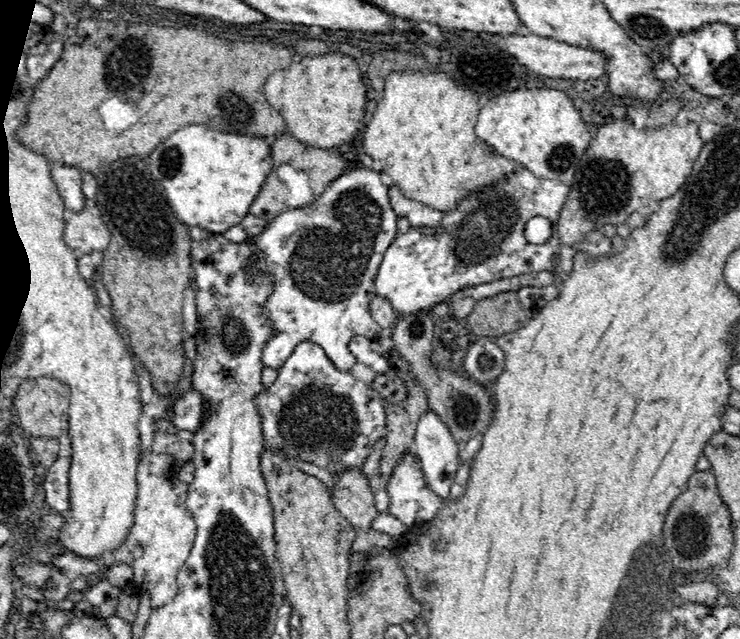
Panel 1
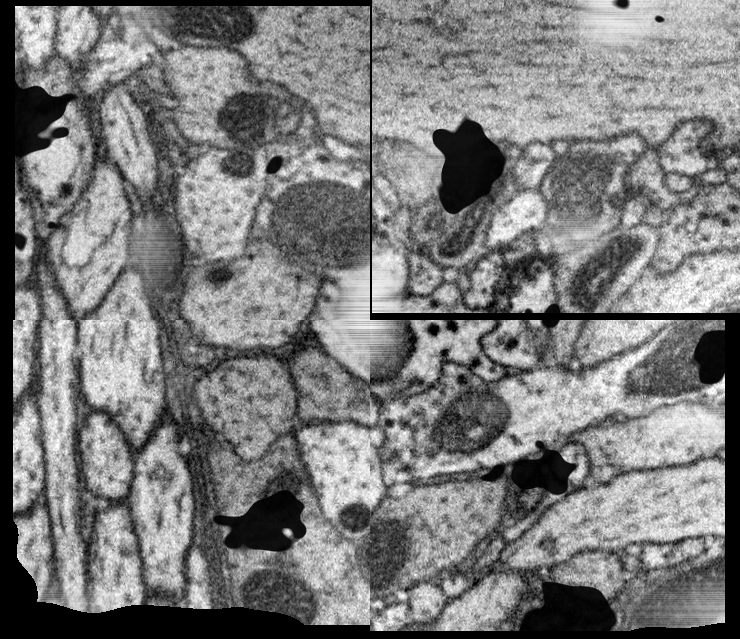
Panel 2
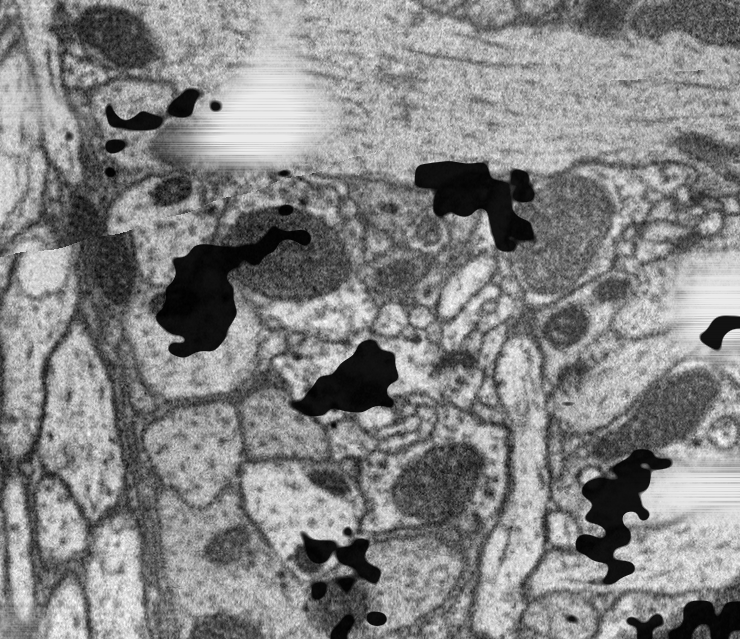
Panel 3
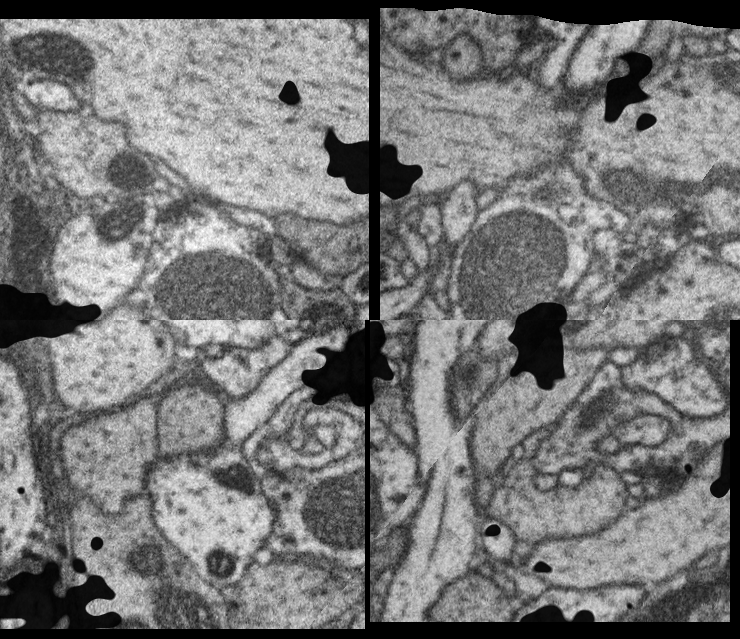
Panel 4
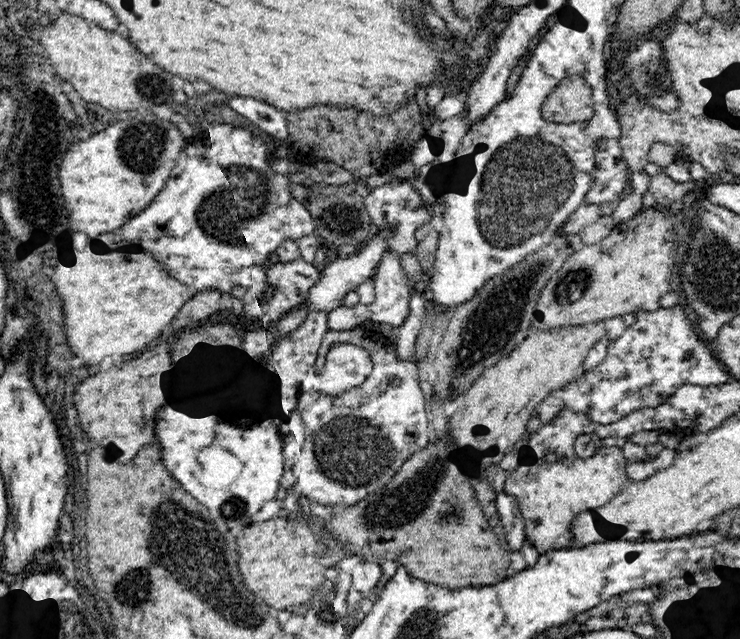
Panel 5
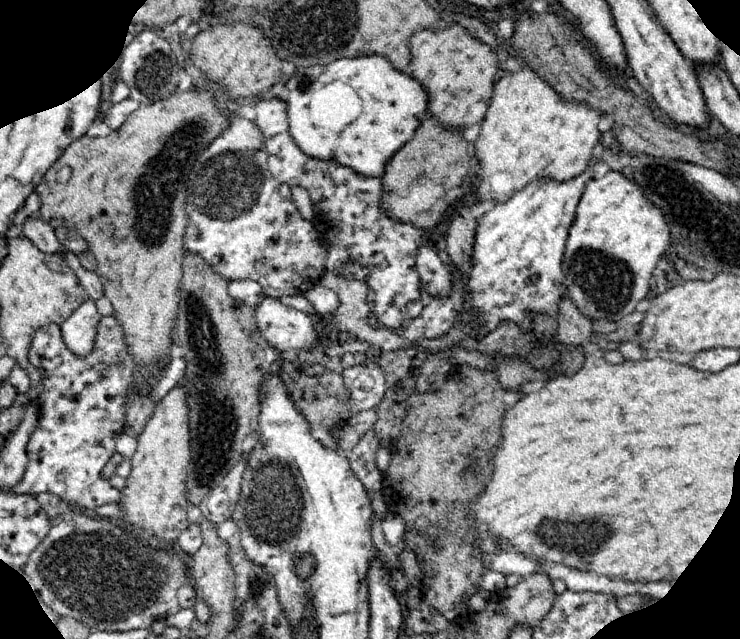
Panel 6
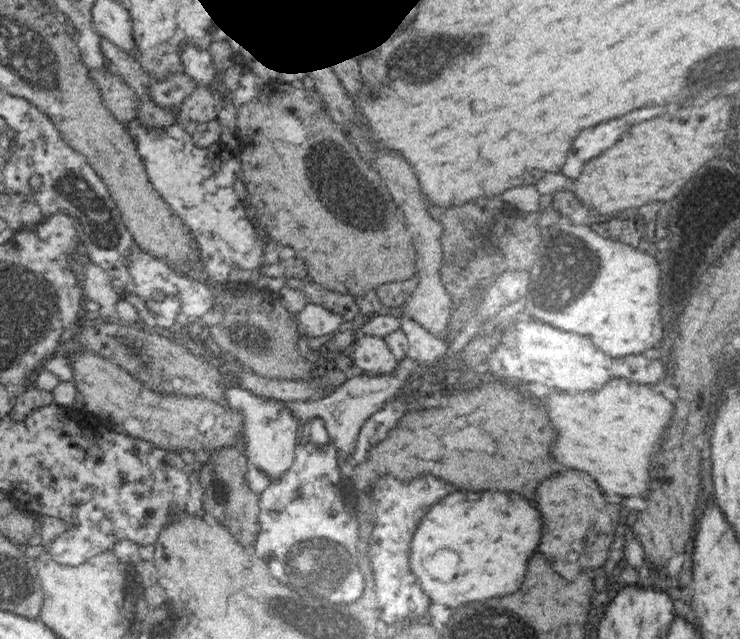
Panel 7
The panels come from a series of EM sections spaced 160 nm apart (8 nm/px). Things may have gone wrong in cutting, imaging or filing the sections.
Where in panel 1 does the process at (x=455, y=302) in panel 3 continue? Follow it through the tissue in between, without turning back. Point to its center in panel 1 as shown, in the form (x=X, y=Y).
(x=432, y=443)

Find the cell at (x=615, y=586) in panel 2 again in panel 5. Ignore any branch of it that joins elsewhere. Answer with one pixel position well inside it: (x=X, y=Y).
(x=427, y=516)

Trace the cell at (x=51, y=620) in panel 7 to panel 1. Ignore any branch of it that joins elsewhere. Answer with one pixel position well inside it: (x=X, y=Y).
(x=163, y=529)

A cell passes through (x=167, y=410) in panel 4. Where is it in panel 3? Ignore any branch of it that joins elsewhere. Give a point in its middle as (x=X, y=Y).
(x=275, y=427)

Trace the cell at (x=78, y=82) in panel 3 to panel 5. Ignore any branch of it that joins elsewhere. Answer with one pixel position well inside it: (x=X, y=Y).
(x=101, y=14)

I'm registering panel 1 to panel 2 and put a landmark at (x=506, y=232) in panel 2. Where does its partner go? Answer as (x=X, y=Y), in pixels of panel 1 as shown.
(x=412, y=399)

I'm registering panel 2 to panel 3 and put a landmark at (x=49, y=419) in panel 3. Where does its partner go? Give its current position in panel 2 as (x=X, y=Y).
(x=91, y=379)

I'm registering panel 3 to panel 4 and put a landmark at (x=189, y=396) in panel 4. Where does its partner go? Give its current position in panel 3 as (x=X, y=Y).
(x=264, y=387)

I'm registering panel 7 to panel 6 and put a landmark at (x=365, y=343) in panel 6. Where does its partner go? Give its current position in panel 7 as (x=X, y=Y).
(x=330, y=354)

